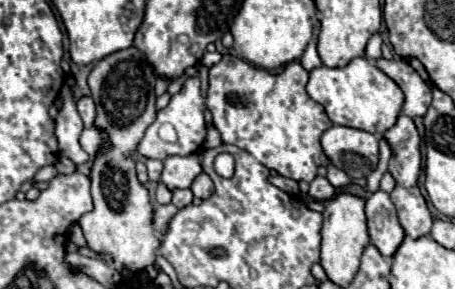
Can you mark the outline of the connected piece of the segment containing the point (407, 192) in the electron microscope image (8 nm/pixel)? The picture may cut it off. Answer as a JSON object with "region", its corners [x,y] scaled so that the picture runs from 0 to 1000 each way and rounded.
{"region":[[[868,644],[868,657],[859,664],[859,692],[873,720],[877,775],[899,824],[916,830],[916,824],[938,817],[947,803],[952,754],[938,720],[938,699],[925,678],[916,644],[908,644],[908,651]]]}

